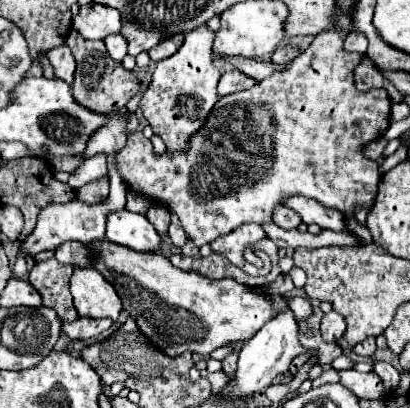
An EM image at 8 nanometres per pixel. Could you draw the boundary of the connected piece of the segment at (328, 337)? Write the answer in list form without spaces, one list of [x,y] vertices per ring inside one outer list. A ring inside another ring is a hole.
[[[329,312],[329,314],[323,316],[323,320],[321,320],[321,336],[323,336],[323,340],[327,344],[337,344],[343,338],[345,330],[347,330],[347,322],[345,322],[345,318],[341,318],[341,314]]]

